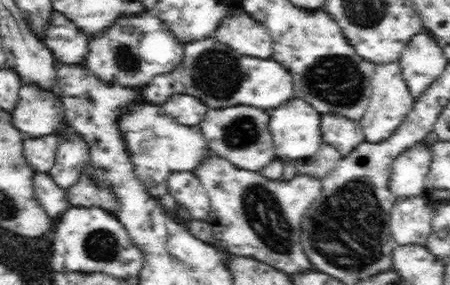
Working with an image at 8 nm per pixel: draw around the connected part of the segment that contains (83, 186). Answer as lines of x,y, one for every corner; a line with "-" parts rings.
88,168
80,181
67,189
68,199
72,206
82,207
103,207
115,214
115,201
113,195
103,187
94,185
94,182
87,177

